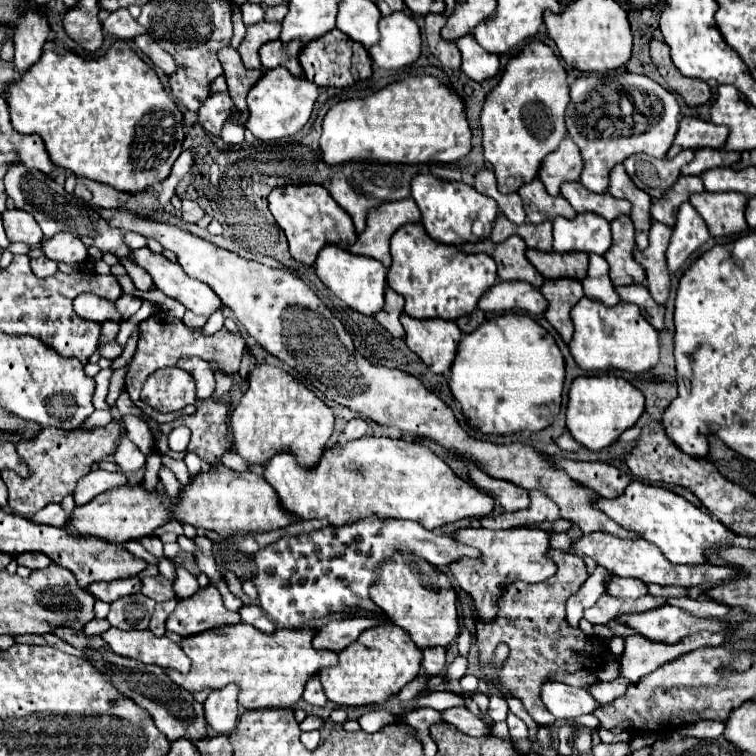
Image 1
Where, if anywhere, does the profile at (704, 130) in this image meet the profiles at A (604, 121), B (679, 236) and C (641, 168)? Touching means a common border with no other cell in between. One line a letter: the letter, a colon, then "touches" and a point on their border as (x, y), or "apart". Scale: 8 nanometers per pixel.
A: touches (675, 136)
B: apart
C: touches (680, 152)

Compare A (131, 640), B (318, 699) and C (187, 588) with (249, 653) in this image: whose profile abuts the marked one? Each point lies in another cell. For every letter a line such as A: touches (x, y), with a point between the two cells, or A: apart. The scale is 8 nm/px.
A: touches (189, 662)
B: touches (305, 683)
C: apart

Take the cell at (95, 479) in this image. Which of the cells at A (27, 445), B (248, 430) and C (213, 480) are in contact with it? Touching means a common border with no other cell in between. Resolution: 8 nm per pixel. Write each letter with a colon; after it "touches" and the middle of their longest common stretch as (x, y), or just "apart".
A: touches (79, 480)
B: apart
C: touches (100, 493)

